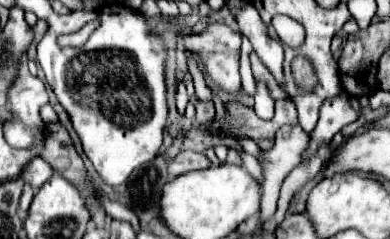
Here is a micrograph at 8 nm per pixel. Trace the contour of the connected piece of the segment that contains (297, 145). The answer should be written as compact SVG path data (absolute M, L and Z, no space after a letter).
M300 125L290 129L280 129L276 133L276 143L270 151L261 151L262 159L259 164L264 171L264 185L262 185L262 209L260 217L266 221L276 211L278 191L284 177L302 161L304 151L308 149L308 133L302 131Z

